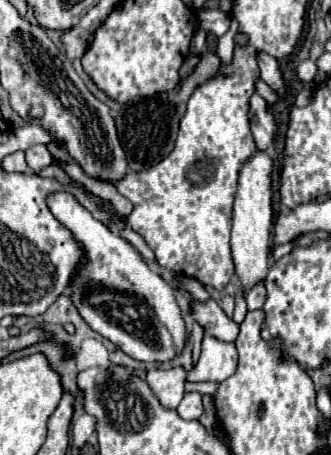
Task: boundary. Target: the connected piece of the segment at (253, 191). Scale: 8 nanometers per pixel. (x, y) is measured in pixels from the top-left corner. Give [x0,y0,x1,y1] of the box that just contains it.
[231,151,273,291]

